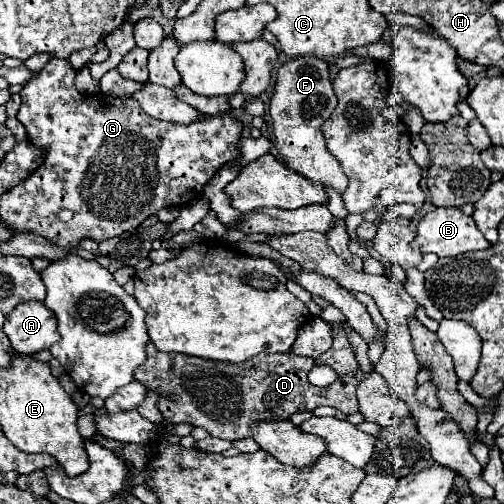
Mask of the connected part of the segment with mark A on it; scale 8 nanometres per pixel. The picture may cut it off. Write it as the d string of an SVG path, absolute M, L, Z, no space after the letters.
M36 300L18 304L4 322L4 334L18 354L32 356L40 350L48 350L60 340L56 330L56 316Z

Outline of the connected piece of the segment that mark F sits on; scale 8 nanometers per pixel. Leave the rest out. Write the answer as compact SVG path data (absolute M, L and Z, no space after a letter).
M298 56L278 70L274 96L270 100L270 116L274 128L274 146L286 168L322 186L332 186L338 194L348 188L348 178L340 162L326 150L322 124L332 116L338 100L332 88L328 64L314 56Z

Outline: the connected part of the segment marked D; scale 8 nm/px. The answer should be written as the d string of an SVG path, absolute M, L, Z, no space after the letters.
M152 344L146 348L148 360L142 370L138 370L136 380L148 390L158 394L158 410L172 422L188 422L208 430L214 438L224 438L228 442L252 438L252 424L258 422L280 422L290 420L292 414L314 410L318 406L332 406L340 412L356 414L356 384L354 376L342 374L330 386L318 388L308 382L308 372L314 368L314 358L286 354L258 354L246 362L216 362L204 358L194 358L186 354L166 354L156 350Z

